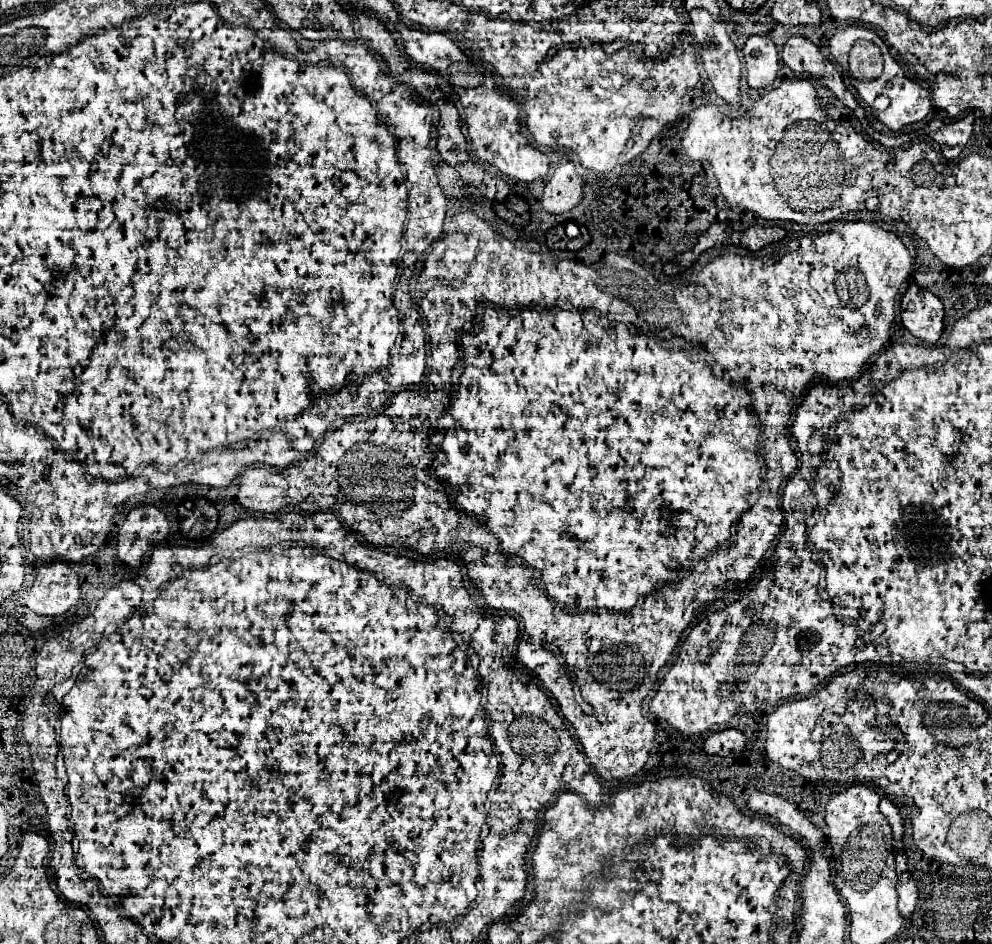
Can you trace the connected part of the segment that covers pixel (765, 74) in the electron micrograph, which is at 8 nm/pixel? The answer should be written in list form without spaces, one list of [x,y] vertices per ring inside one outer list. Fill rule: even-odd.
[[[751,35],[745,43],[747,83],[751,89],[763,89],[775,83],[779,77],[779,53],[769,37]]]

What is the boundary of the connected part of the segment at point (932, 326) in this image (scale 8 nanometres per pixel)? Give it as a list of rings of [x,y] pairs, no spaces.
[[[911,285],[903,295],[901,317],[903,325],[915,337],[927,343],[935,343],[943,333],[943,303],[939,297],[919,285]]]

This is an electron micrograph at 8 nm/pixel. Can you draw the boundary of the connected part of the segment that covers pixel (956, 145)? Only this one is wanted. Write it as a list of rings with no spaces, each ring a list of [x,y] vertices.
[[[967,115],[961,121],[945,123],[941,119],[935,119],[929,123],[929,137],[939,143],[941,153],[945,159],[957,159],[963,147],[967,145],[973,131],[973,115]]]

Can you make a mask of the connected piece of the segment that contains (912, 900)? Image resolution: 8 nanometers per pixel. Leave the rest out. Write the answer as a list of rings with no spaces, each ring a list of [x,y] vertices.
[[[901,879],[901,883],[897,885],[899,891],[899,909],[905,917],[909,917],[917,905],[919,899],[919,891],[917,891],[917,883],[915,879]]]

